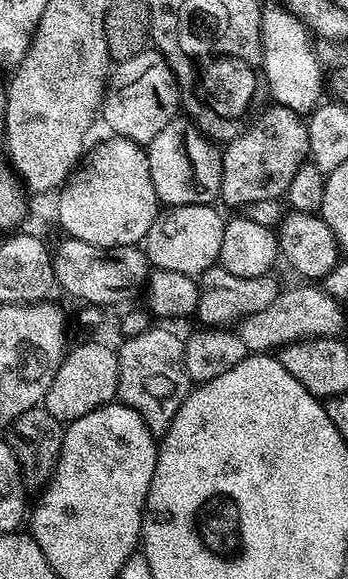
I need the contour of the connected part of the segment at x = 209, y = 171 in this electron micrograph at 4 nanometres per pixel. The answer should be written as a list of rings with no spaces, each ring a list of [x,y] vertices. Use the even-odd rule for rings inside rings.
[[[178,115],[147,146],[151,181],[160,204],[213,205],[221,195],[222,150],[210,141],[192,121]]]

